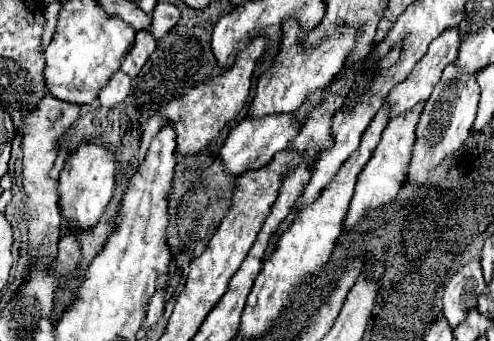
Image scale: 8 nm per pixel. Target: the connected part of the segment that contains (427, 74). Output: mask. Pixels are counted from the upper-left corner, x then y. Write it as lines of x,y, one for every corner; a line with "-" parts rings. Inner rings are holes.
447,29
445,33
441,33
441,35
429,45
429,51
427,51
425,57
413,67
413,73
411,73
403,83
397,83
397,85
389,91
389,95
385,97
383,105
389,109
389,119
391,119
391,117
397,117
397,115
413,109
417,103
429,99
433,87
437,85
437,81
439,81
439,77
441,77
441,71
457,59
457,49
459,49
459,33
457,33
457,29

